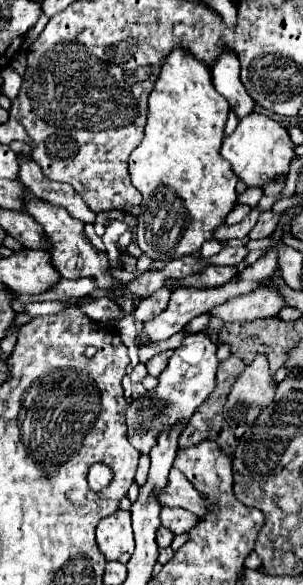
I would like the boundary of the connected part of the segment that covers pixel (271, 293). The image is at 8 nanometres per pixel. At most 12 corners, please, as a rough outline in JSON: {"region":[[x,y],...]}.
{"region":[[257,288],[209,310],[223,322],[277,316],[285,306],[271,288]]}

